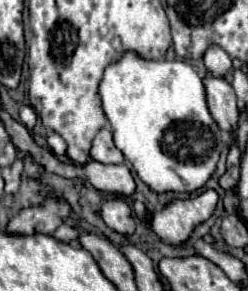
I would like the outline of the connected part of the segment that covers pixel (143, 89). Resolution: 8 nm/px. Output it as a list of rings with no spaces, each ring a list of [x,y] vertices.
[[[124,53],[120,61],[106,67],[100,83],[102,109],[112,125],[114,143],[132,163],[138,177],[156,193],[178,191],[190,193],[206,185],[214,175],[216,163],[222,151],[224,133],[212,119],[206,105],[206,91],[200,75],[186,61],[146,61],[136,53]]]

